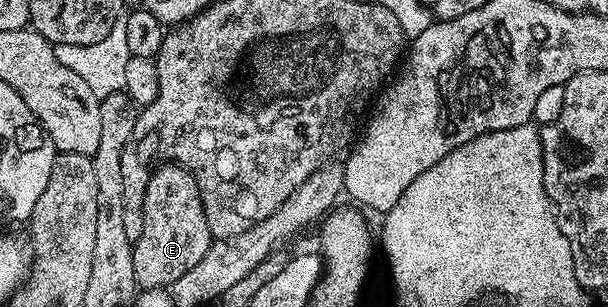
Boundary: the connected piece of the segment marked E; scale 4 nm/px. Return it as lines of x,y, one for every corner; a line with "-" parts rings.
166,161
152,171
144,193
143,221
143,235
133,242
132,253
134,281
142,289
169,288
200,263
212,242
196,177
176,163

